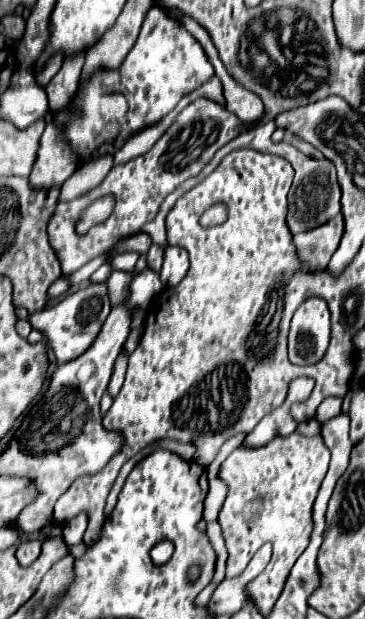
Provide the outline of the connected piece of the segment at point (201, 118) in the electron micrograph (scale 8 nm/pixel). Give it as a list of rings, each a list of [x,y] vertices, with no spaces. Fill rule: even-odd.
[[[213,102],[189,104],[147,154],[135,160],[129,160],[127,164],[113,166],[107,178],[103,180],[103,184],[91,190],[89,194],[73,202],[59,202],[55,214],[51,216],[47,232],[51,238],[51,246],[61,262],[61,270],[65,274],[73,274],[85,262],[89,262],[91,258],[97,258],[97,254],[103,254],[113,244],[117,244],[121,238],[141,232],[141,228],[147,222],[155,220],[159,206],[177,188],[177,184],[185,182],[191,176],[197,176],[209,164],[215,150],[219,150],[231,138],[235,138],[235,136],[229,136],[229,132],[233,130],[237,132],[237,122],[233,122],[233,116],[227,116],[227,114],[229,112],[225,108],[219,108],[219,104],[213,104]],[[103,196],[115,198],[115,208],[111,216],[105,222],[91,226],[87,234],[77,234],[75,228],[81,214],[89,208],[89,204],[93,204],[97,198],[103,198]]]

